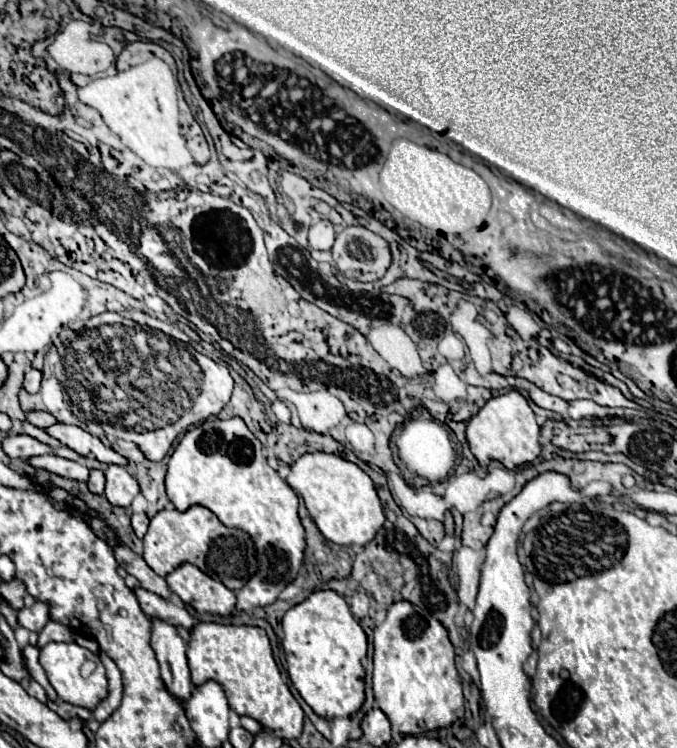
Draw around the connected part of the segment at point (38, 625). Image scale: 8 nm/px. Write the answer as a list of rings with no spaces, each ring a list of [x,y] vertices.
[[[37,601],[33,607],[29,607],[29,609],[23,607],[21,611],[17,611],[19,627],[25,627],[29,631],[41,631],[47,621],[49,621],[49,607],[47,607],[47,603]]]

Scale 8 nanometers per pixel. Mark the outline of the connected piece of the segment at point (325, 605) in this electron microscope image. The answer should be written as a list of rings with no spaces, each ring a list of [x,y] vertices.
[[[331,589],[313,591],[283,615],[281,625],[285,633],[281,645],[287,657],[287,671],[307,705],[327,719],[355,713],[365,701],[363,663],[367,657],[367,635],[347,601]]]

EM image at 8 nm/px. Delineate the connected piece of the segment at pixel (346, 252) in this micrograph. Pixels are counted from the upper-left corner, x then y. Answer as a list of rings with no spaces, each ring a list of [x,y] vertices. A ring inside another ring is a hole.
[[[345,227],[331,249],[337,269],[357,281],[377,281],[391,265],[389,243],[365,227]]]

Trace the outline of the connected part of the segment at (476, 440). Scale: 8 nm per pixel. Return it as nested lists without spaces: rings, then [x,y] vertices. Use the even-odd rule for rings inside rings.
[[[507,391],[505,395],[489,399],[477,415],[467,423],[467,441],[471,453],[481,465],[489,465],[489,459],[501,461],[507,469],[519,469],[521,465],[533,463],[541,453],[539,425],[527,399],[519,391]]]

